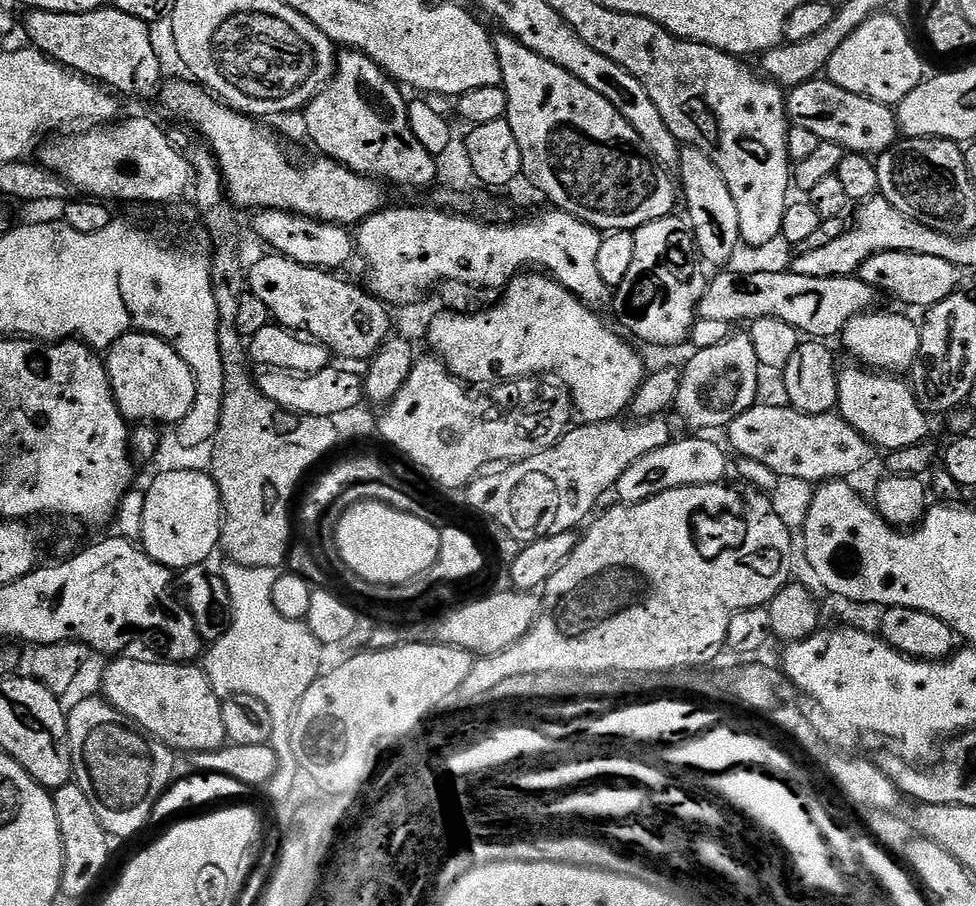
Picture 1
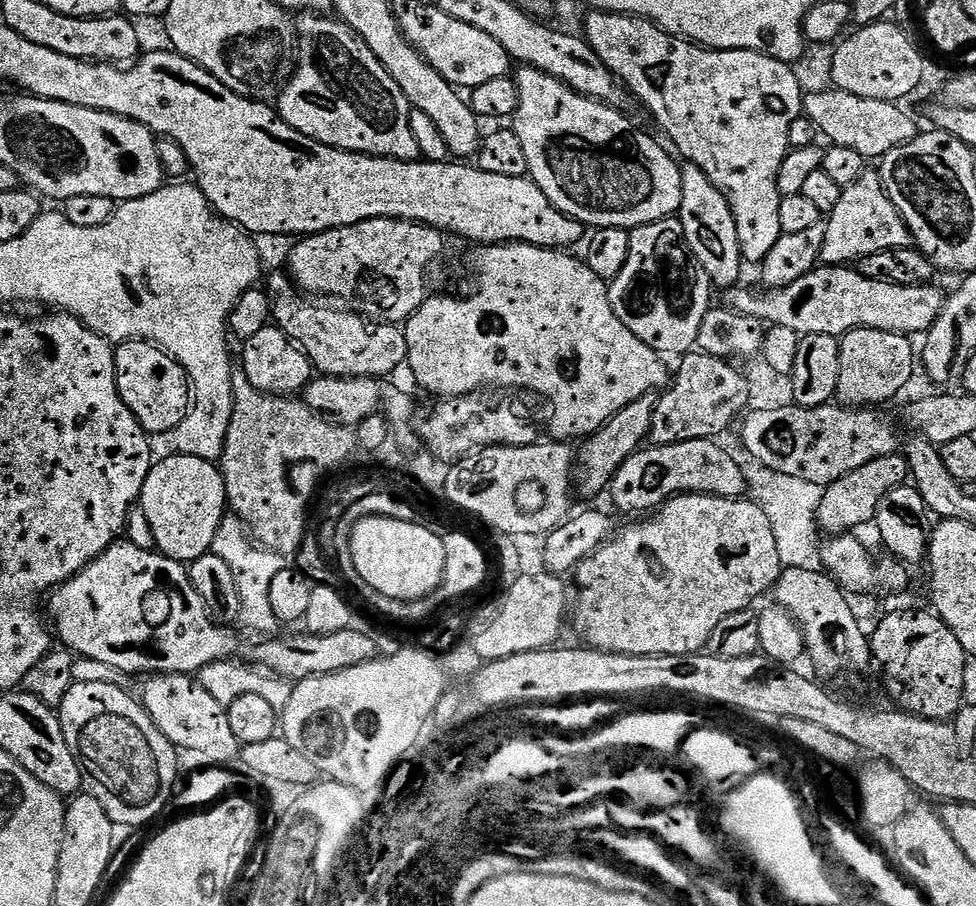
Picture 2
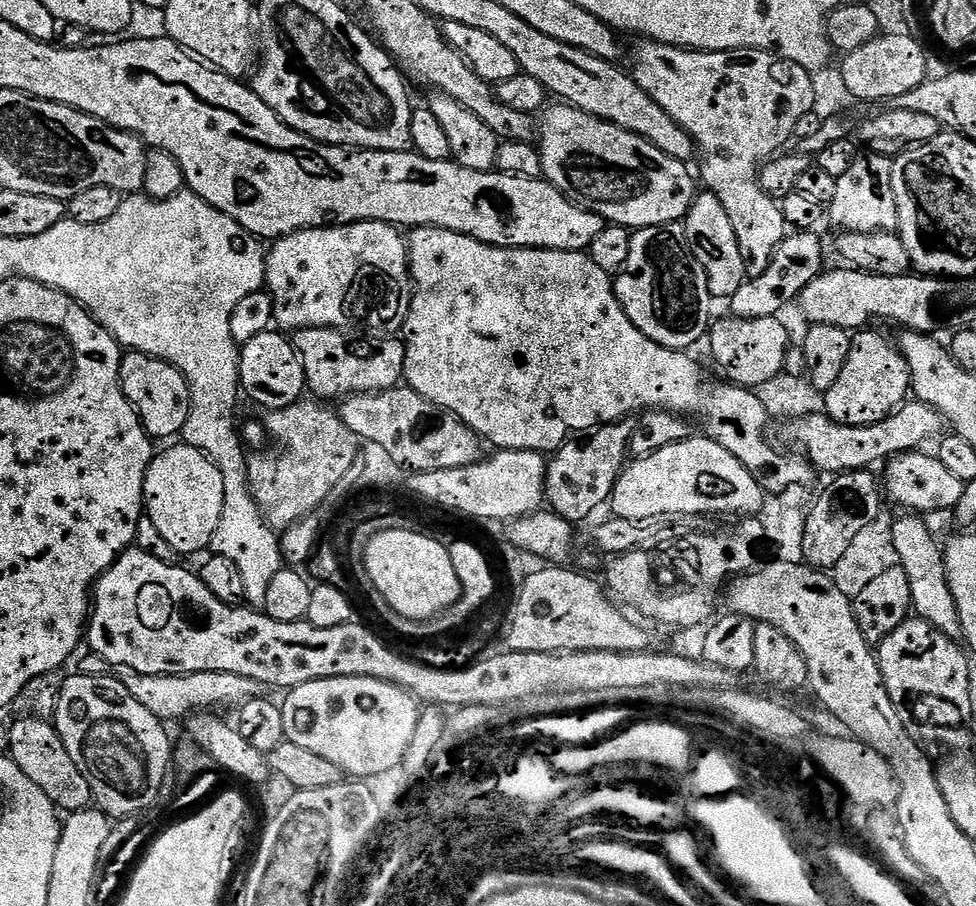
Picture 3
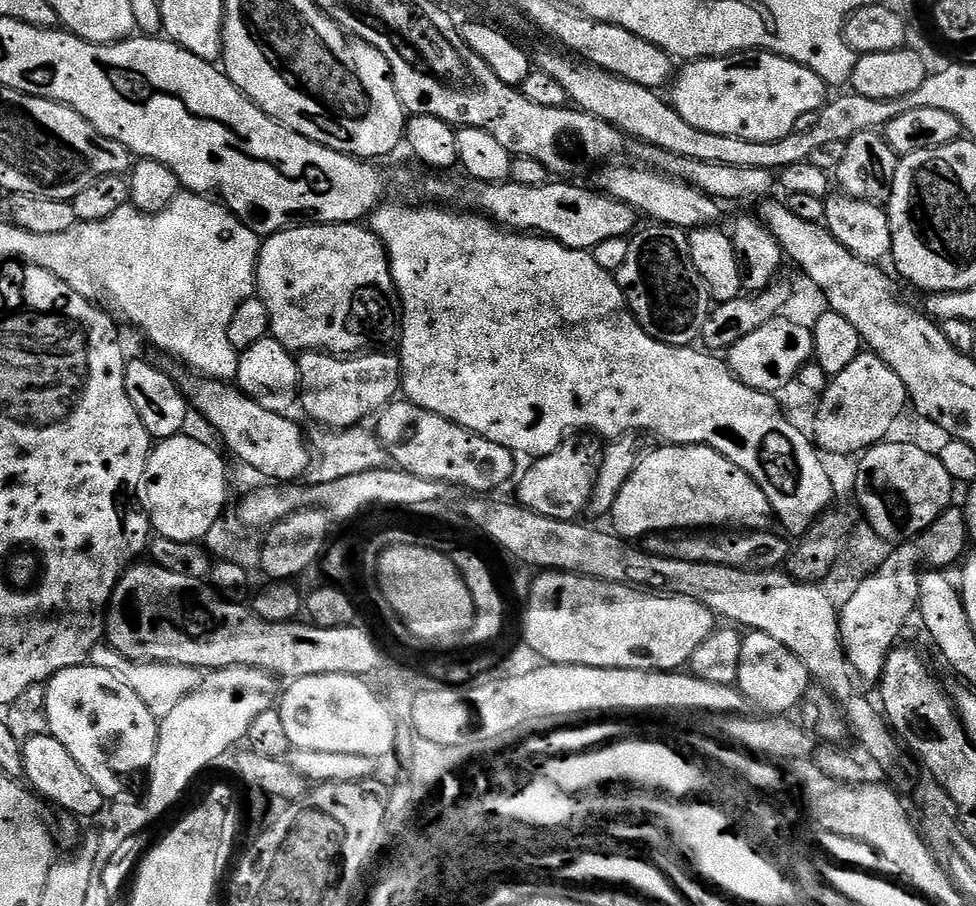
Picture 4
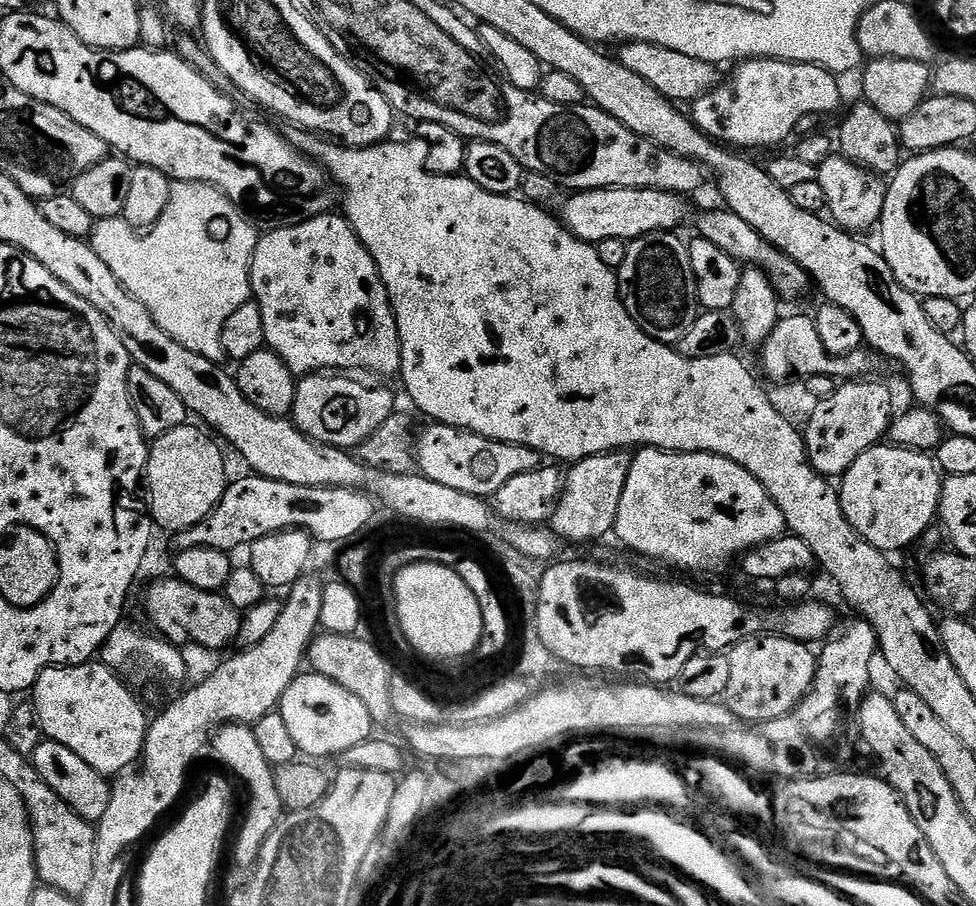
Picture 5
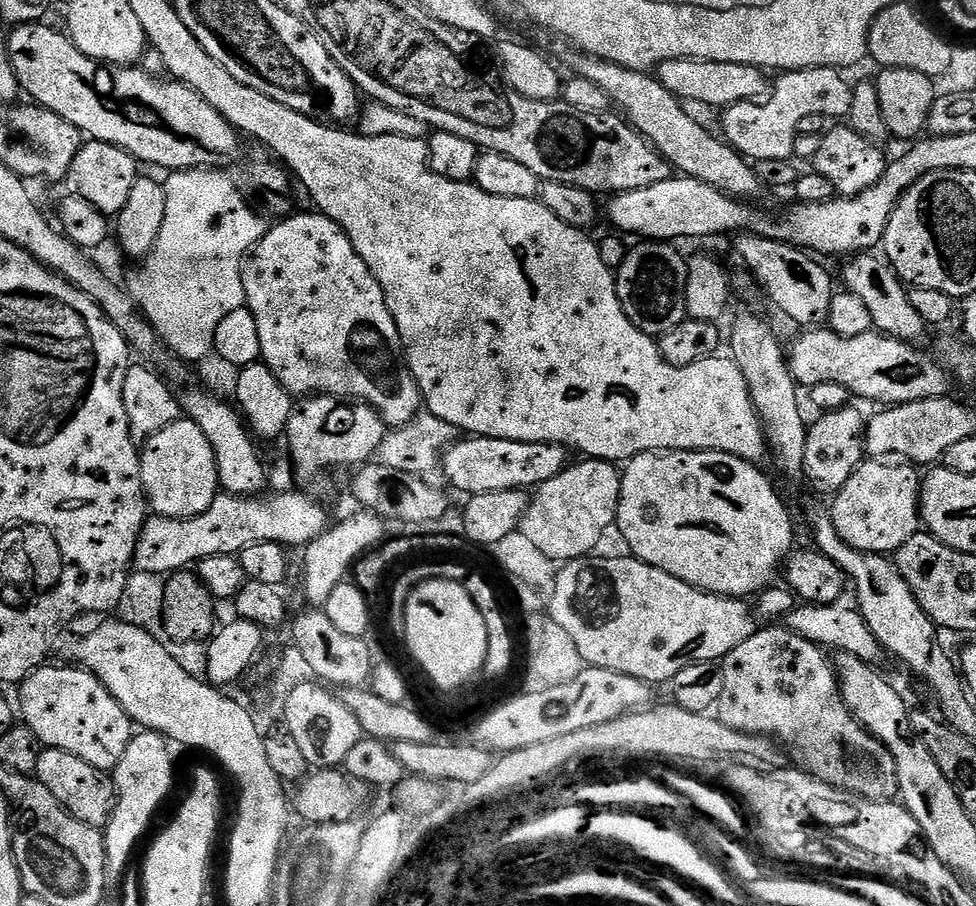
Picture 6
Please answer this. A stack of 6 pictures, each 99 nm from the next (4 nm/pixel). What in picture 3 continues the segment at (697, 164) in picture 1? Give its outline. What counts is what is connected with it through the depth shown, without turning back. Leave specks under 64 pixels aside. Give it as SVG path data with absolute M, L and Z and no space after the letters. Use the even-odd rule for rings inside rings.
M701 191L693 200L682 223L688 249L694 254L698 266L702 266L712 297L717 301L727 301L734 294L738 294L746 279L744 263L742 253L738 251L738 234L734 234L734 225L730 223L722 202L718 202L713 192Z

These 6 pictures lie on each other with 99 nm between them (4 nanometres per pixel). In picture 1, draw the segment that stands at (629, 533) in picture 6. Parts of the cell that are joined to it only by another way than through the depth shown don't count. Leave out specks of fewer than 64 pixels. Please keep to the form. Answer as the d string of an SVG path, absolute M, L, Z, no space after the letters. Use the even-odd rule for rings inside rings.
M697 438L691 440L673 439L666 446L638 458L618 478L614 492L623 503L637 504L638 502L657 496L671 488L681 488L691 484L719 484L725 479L724 476L730 472L729 453L713 443L704 442Z

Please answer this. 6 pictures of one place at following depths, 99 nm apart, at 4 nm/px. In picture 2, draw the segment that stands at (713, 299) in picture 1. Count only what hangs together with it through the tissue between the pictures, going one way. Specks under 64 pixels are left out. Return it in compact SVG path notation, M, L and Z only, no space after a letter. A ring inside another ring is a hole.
M817 266L810 274L790 282L790 286L769 288L755 292L737 286L731 289L730 306L736 311L753 316L765 325L786 326L802 336L830 334L837 338L855 328L886 330L887 332L927 333L938 314L944 309L945 293L926 284L898 284L875 276L863 276L852 266Z

